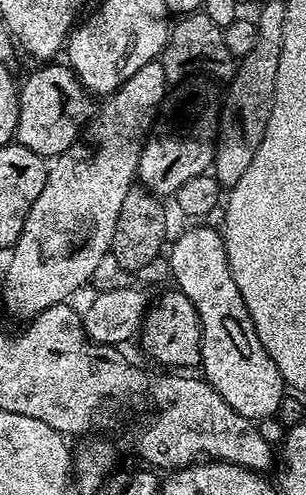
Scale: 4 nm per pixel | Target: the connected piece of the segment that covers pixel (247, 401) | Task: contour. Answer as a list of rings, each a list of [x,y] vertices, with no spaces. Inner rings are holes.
[[[190,225],[186,232],[179,237],[178,240],[171,242],[168,247],[168,255],[170,251],[170,271],[174,274],[177,290],[184,293],[184,297],[188,297],[188,301],[192,301],[192,305],[196,305],[196,313],[200,317],[200,325],[202,326],[202,361],[200,364],[201,374],[206,382],[212,385],[212,389],[216,389],[216,393],[220,393],[220,397],[224,397],[224,401],[228,401],[228,405],[232,405],[232,409],[236,409],[236,413],[240,413],[244,417],[248,417],[252,421],[259,419],[269,419],[277,416],[278,406],[284,394],[284,384],[282,375],[278,371],[277,365],[272,361],[272,357],[268,357],[268,353],[264,349],[264,345],[260,345],[260,337],[256,337],[256,329],[252,317],[248,313],[248,309],[244,305],[244,297],[240,297],[240,289],[236,289],[236,281],[232,281],[232,269],[228,269],[228,253],[226,246],[222,240],[222,232],[216,226],[214,227],[198,227],[202,225]]]

